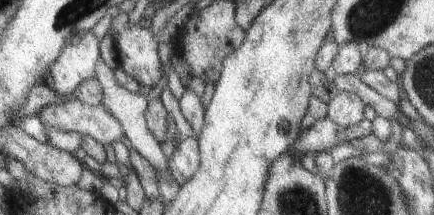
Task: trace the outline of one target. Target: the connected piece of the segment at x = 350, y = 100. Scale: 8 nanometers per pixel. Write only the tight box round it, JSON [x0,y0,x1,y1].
[323,77,367,128]

